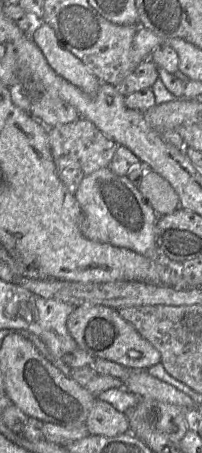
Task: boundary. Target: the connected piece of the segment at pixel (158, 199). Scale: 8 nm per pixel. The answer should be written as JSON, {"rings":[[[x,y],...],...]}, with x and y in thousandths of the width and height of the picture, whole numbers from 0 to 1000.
{"rings":[[[748,375],[678,411],[693,426],[782,477],[891,459],[891,439],[842,404]]]}

